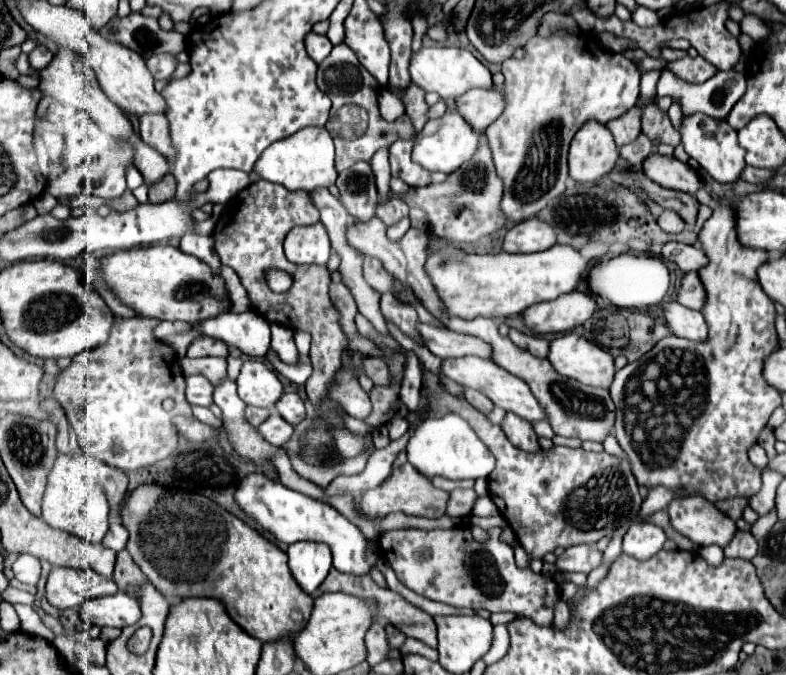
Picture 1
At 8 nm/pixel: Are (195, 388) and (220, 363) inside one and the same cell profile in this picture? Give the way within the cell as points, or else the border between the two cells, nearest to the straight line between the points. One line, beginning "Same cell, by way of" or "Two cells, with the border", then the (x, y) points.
Two cells, with the border (185, 376), (202, 374), (202, 376), (206, 376), (206, 378), (208, 378), (208, 380), (210, 380), (210, 382), (214, 385)

